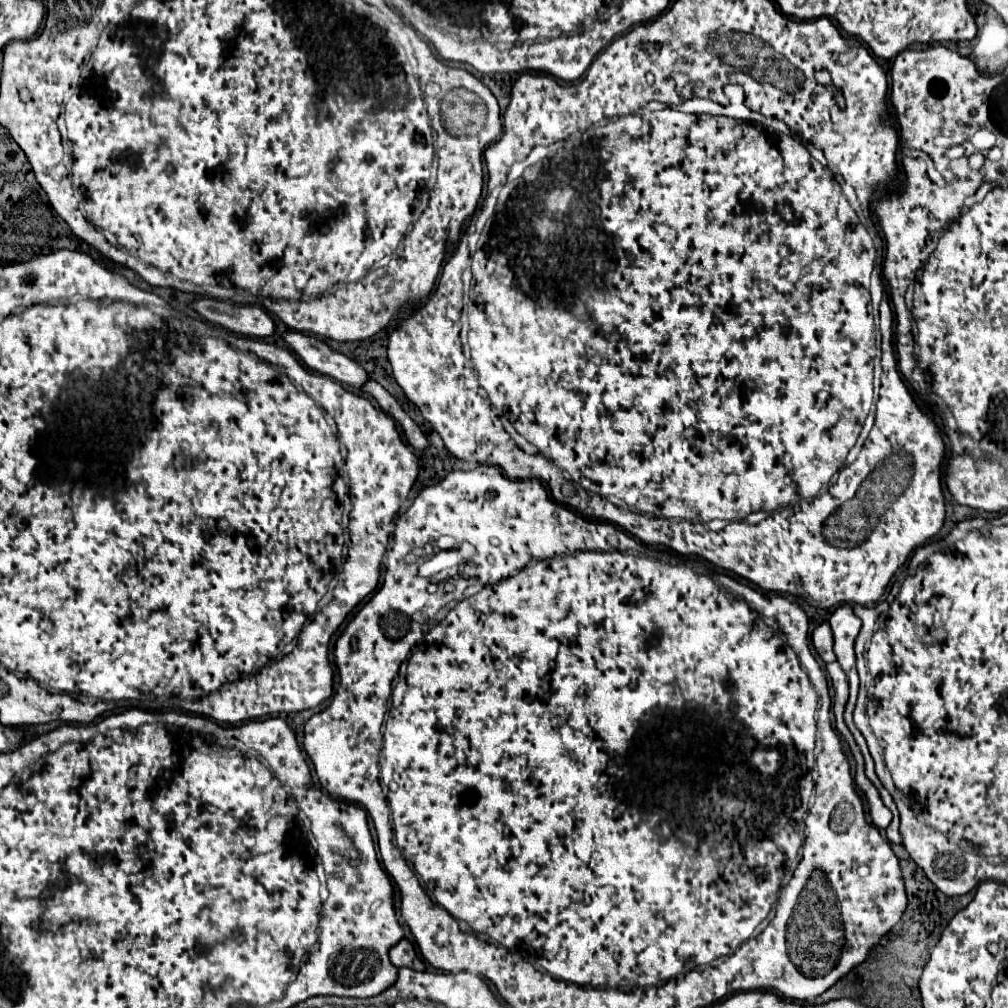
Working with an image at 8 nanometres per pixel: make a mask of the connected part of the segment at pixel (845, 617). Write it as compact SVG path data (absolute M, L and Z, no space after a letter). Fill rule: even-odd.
M843 604L831 614L829 622L831 622L833 636L835 636L837 662L845 670L845 674L849 678L849 686L851 686L851 696L849 696L845 712L853 712L857 692L859 692L859 676L857 676L857 668L855 668L853 644L855 644L855 638L857 638L859 630L861 630L861 620L853 614L853 608L849 604Z

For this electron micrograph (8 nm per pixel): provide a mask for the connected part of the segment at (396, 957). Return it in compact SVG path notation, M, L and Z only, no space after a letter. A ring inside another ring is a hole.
M401 940L399 944L395 944L395 946L391 948L389 956L391 956L391 962L393 962L397 968L407 966L407 968L411 968L411 970L421 970L421 972L425 970L423 960L417 956L417 952L415 952L415 948L413 948L413 944L411 944L409 940Z

